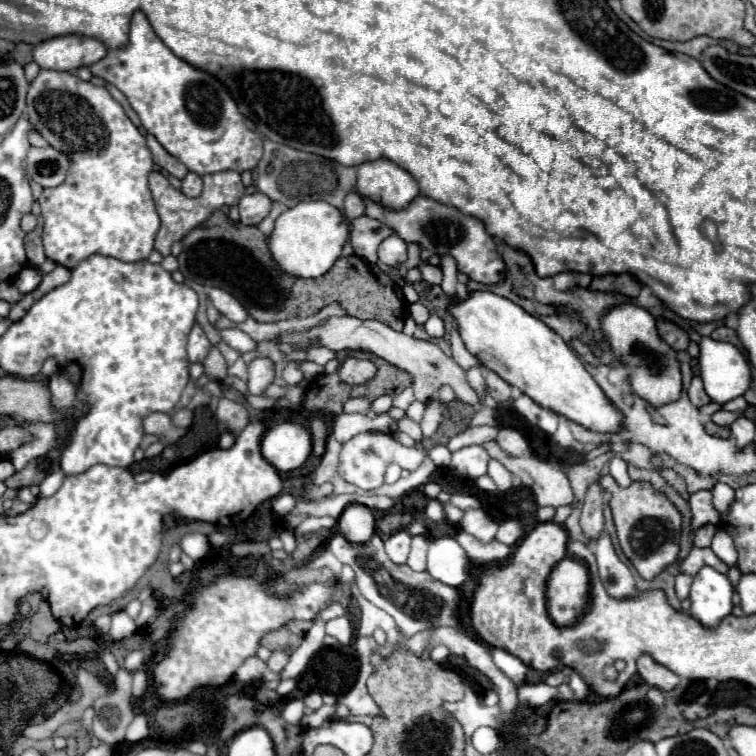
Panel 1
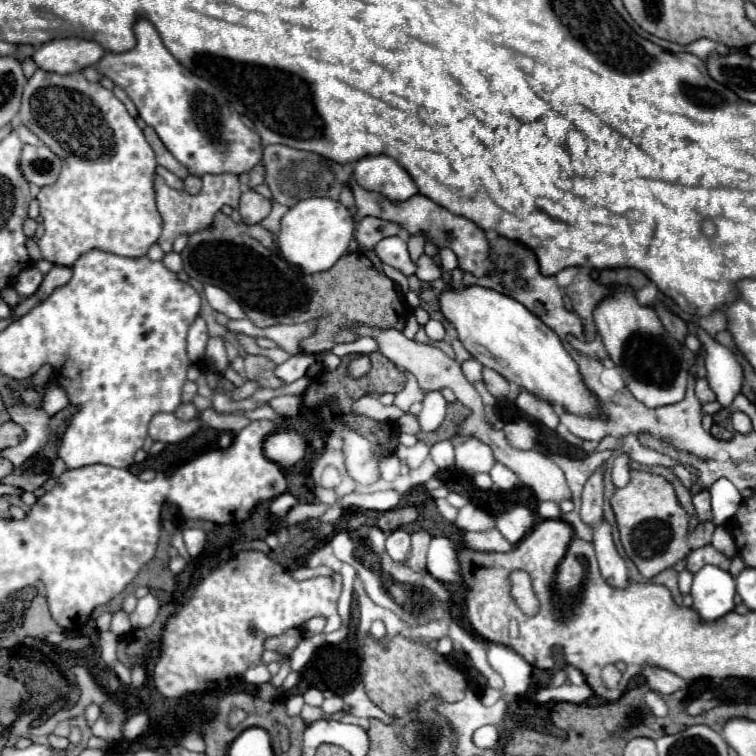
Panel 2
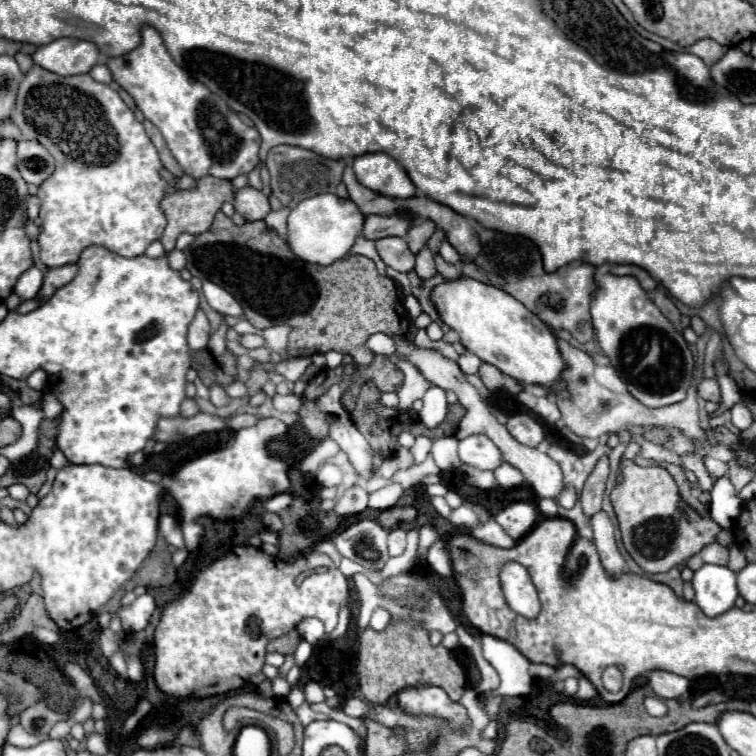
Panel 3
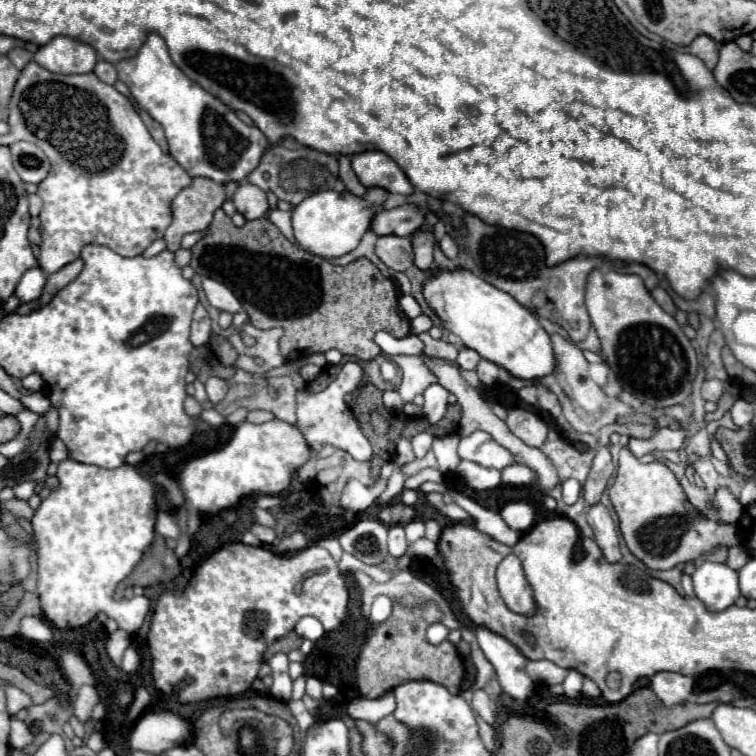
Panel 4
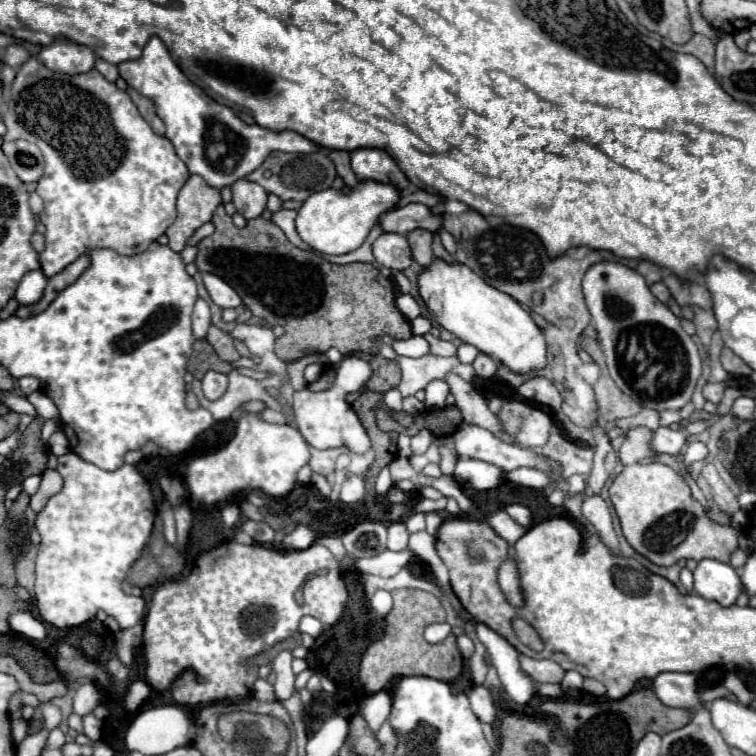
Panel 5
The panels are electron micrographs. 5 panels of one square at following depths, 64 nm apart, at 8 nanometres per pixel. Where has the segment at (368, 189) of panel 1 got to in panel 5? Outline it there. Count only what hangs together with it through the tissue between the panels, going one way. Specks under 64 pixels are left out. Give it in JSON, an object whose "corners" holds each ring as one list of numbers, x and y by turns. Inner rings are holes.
{"corners":[[358,148,350,152,350,164,354,174,360,180,376,180,376,182,392,182,400,190,408,186,406,176,398,168,398,164,388,156,388,152,380,148]]}

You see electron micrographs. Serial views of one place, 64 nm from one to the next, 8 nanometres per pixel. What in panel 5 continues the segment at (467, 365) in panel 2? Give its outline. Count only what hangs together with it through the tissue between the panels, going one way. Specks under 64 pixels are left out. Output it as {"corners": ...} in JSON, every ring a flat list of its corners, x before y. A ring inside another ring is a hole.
{"corners":[[460,344,458,346,458,358,462,360,462,362,466,362,466,364,472,364,472,360,478,356,478,348,476,346,472,346,472,344]]}

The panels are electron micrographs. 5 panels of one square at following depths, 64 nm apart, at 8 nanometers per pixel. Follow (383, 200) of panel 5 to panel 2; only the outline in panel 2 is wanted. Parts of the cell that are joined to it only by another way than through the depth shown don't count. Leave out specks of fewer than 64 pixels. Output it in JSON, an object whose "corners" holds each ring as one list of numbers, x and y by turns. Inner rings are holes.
{"corners":[[308,198,300,200,282,218,282,230,276,236,276,242,280,244,280,254,290,264,304,268,304,272,322,272,332,268,338,262,338,258,346,254,348,244,354,238,354,226,356,220,352,212,338,200]]}

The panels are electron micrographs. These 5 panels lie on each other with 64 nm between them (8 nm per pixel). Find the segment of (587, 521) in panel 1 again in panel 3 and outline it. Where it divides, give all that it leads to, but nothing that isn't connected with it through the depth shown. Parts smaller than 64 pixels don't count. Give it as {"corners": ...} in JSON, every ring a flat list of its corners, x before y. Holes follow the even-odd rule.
{"corners":[[602,456,596,462,596,468,588,476,580,492,580,502,582,502,586,516,592,516,592,512,598,512,602,508,602,494,604,494,608,474,610,474,610,462,608,462,608,456]]}

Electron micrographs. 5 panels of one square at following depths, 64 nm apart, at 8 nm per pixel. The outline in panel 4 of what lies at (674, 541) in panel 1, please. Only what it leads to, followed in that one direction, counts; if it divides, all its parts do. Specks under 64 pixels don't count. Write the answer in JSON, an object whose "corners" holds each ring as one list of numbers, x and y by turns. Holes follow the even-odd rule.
{"corners":[[630,460,630,464,620,466,618,476,610,488,610,500,618,514,626,546,648,568,668,570,704,554,712,554,718,546,730,548,740,544,738,528,704,518,700,510,690,504,672,470,662,462,642,464,638,460]]}

